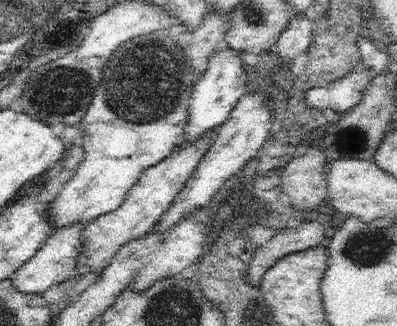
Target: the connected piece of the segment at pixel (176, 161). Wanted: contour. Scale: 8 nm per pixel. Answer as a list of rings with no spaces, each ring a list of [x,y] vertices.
[[[217,127],[213,131],[207,131],[191,146],[175,147],[169,158],[143,171],[139,182],[135,183],[135,186],[127,193],[123,203],[116,211],[101,215],[85,225],[82,233],[84,244],[76,263],[77,272],[80,275],[86,270],[90,270],[99,276],[99,273],[111,263],[111,259],[122,245],[131,239],[139,239],[154,229],[171,207],[172,201],[183,191],[187,181],[191,179],[193,171],[203,159],[203,155],[207,153],[209,145],[213,143],[212,139],[216,135],[216,129]]]

